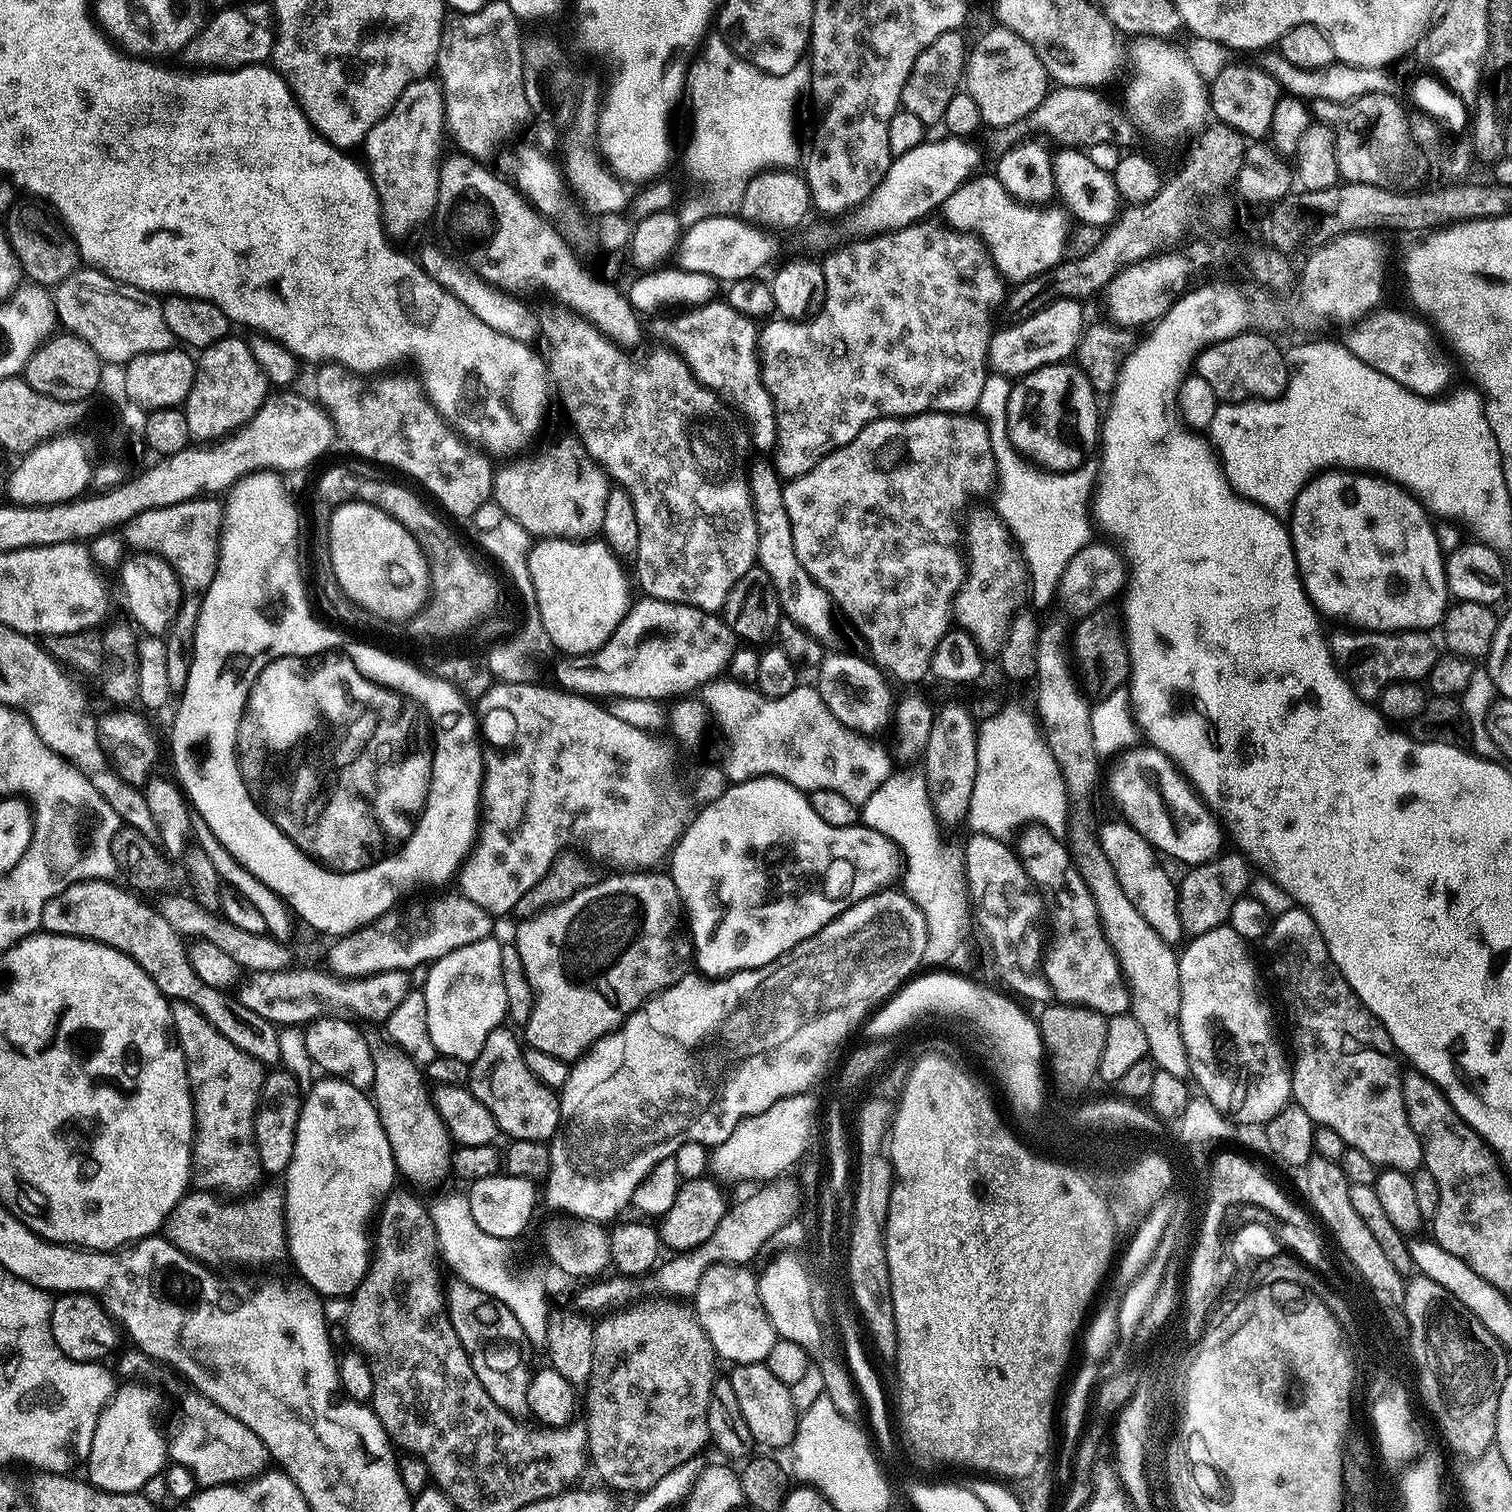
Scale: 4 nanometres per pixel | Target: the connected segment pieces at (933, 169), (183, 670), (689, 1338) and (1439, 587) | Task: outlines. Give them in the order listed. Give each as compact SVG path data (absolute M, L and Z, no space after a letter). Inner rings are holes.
M943 138L944 140L925 139L923 144L914 146L906 154L893 159L890 170L885 174L882 182L872 195L871 199L862 208L864 212L864 224L869 233L889 232L894 228L905 228L908 224L915 224L925 218L931 217L935 208L939 209L963 184L968 183L973 176L981 171L980 152L972 145L968 138Z
M197 498L158 510L146 510L123 525L122 536L129 549L136 552L153 552L161 556L172 567L183 593L180 609L174 622L162 639L166 646L166 670L173 693L184 691L186 678L190 674L194 654L194 634L198 626L200 602L208 591L216 573L220 557L220 537L224 531L225 505L216 498Z
M664 1302L668 1304L652 1304L649 1308L636 1308L640 1306L630 1306L625 1310L617 1311L615 1314L608 1314L603 1317L604 1321L595 1325L593 1331L593 1370L586 1385L588 1392L588 1455L591 1467L596 1467L596 1472L609 1484L609 1489L617 1488L620 1492L634 1492L641 1494L655 1486L661 1481L670 1470L681 1466L687 1459L694 1458L703 1453L709 1447L710 1437L708 1435L708 1407L710 1406L710 1390L712 1383L718 1375L716 1360L718 1353L712 1341L702 1330L702 1326L696 1320L696 1313L691 1307L682 1308L676 1302Z
M1324 470L1313 476L1292 504L1290 531L1292 549L1296 552L1296 567L1300 573L1300 579L1304 581L1306 594L1312 599L1316 611L1325 617L1333 616L1336 620L1345 620L1353 629L1365 632L1415 632L1432 630L1435 624L1436 627L1443 625L1445 613L1450 607L1448 579L1444 569L1446 553L1439 546L1433 521L1428 519L1430 516L1424 505L1408 489L1400 487L1399 484L1393 484L1383 476L1369 474L1363 470Z

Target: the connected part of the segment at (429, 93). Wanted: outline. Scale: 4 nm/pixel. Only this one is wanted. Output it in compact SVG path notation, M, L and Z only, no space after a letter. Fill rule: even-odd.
M431 75L410 82L410 86L402 90L396 105L368 131L362 145L363 159L376 187L384 231L389 237L404 236L431 216L433 219L436 203L440 201L444 140L446 144L444 85Z

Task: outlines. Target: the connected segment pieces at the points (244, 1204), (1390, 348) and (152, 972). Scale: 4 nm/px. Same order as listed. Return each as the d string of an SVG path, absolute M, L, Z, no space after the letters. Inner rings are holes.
M279 1183L278 1185L266 1184L239 1198L225 1198L212 1190L185 1192L164 1222L162 1229L164 1239L178 1246L178 1250L185 1252L192 1260L198 1260L213 1270L219 1270L223 1264L237 1264L240 1268L256 1268L259 1264L272 1264L282 1258L284 1260L288 1251L287 1222L284 1220L285 1189Z
M1385 310L1373 313L1352 331L1346 346L1356 358L1361 358L1374 370L1386 374L1411 392L1429 398L1439 397L1452 380L1452 364L1440 347L1429 321L1422 321L1402 312Z
M111 879L79 881L44 904L40 927L56 936L77 936L82 940L93 940L126 954L156 983L163 996L173 1001L188 1000L187 1007L201 1012L206 1022L210 1022L210 1026L214 1026L222 1038L238 1046L238 1050L250 1054L261 1065L279 1065L277 1025L254 1014L253 1010L237 1003L221 989L206 986L206 982L194 974L188 962L186 944L181 935L170 926L159 907L151 908L144 900L147 899Z

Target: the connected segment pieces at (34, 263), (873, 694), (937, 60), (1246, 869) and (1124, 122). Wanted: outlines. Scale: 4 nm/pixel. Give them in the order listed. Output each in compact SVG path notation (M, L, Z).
M35 203L32 204L20 204L17 208L15 206L8 208L6 213L8 245L20 264L21 273L31 283L55 286L77 271L78 253L75 245L65 236L65 233L55 223L52 225L48 221L47 214L43 212L45 209Z
M836 652L833 656L831 653L825 655L816 673L814 687L820 691L822 702L826 702L830 714L834 714L845 728L872 738L875 732L882 731L887 724L889 726L894 716L894 695L888 689L885 673L871 659L847 656L844 652Z
M957 30L938 34L922 54L918 54L918 62L914 62L914 70L910 70L910 78L906 78L900 95L901 109L914 114L918 122L926 126L939 125L946 114L946 106L961 91L962 81L966 76L966 61L970 56L970 46L964 42L963 31Z
M1238 852L1223 853L1204 864L1193 865L1177 887L1180 921L1190 936L1200 936L1208 930L1218 928L1227 921L1233 901L1245 895L1252 881L1251 865L1247 857Z
M1056 86L1048 93L1041 104L1024 120L1014 122L1005 128L995 129L992 135L993 153L1007 152L1013 144L1029 134L1049 132L1064 146L1087 146L1089 144L1132 144L1138 135L1136 124L1126 115L1125 109L1118 103L1111 104L1099 91L1090 88L1066 88Z

